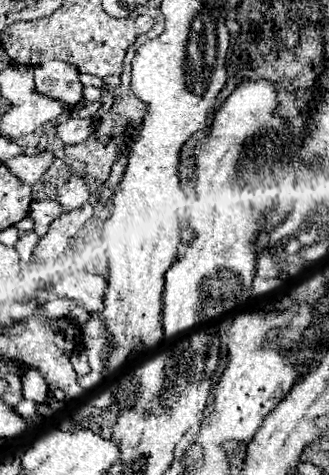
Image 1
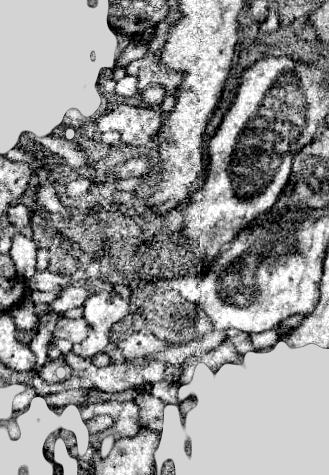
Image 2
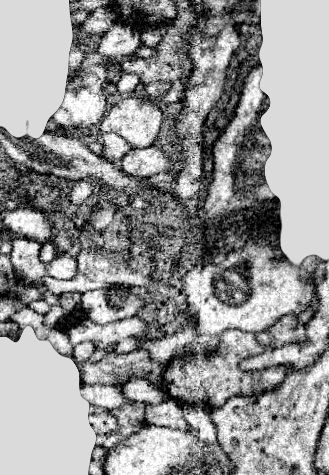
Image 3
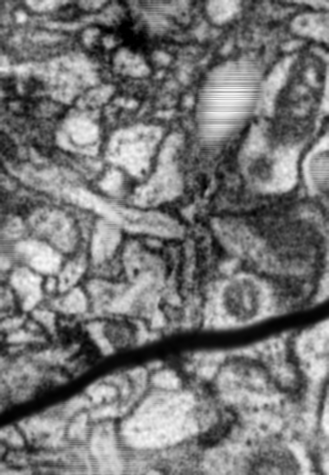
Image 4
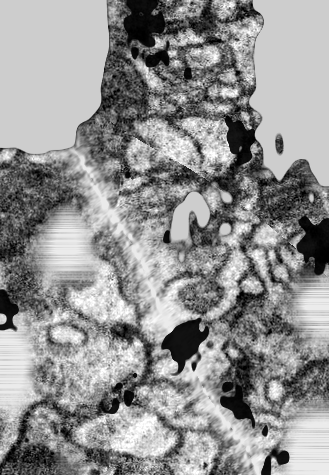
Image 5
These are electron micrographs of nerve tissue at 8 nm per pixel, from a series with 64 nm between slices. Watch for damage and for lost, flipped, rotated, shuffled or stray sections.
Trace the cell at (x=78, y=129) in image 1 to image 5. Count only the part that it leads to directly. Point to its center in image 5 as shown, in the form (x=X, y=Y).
(x=221, y=140)

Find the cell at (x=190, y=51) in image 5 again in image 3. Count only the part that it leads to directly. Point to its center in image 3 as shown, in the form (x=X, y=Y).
(x=122, y=40)

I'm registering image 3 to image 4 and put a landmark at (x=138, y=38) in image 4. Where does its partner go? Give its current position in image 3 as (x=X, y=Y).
(x=140, y=15)

